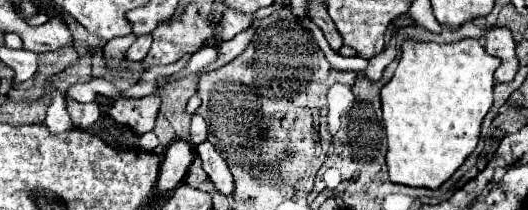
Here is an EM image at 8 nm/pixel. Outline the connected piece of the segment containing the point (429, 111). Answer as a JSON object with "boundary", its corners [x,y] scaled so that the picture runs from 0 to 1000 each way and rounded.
{"boundary":[[[782,186],[763,195],[752,338],[722,424],[725,595],[733,633],[733,805],[741,871],[828,900],[869,805],[869,786],[900,719],[911,576],[934,500],[934,348],[941,319],[945,281],[922,262],[903,186],[873,186],[843,214]]]}

